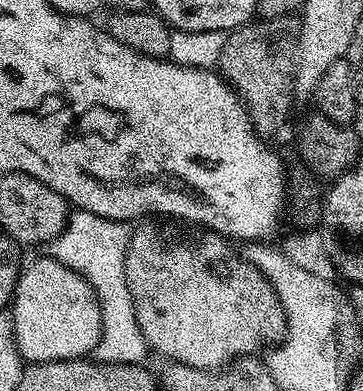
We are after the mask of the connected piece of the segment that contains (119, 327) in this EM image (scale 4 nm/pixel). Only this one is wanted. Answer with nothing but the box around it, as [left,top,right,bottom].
[45,209,149,364]

